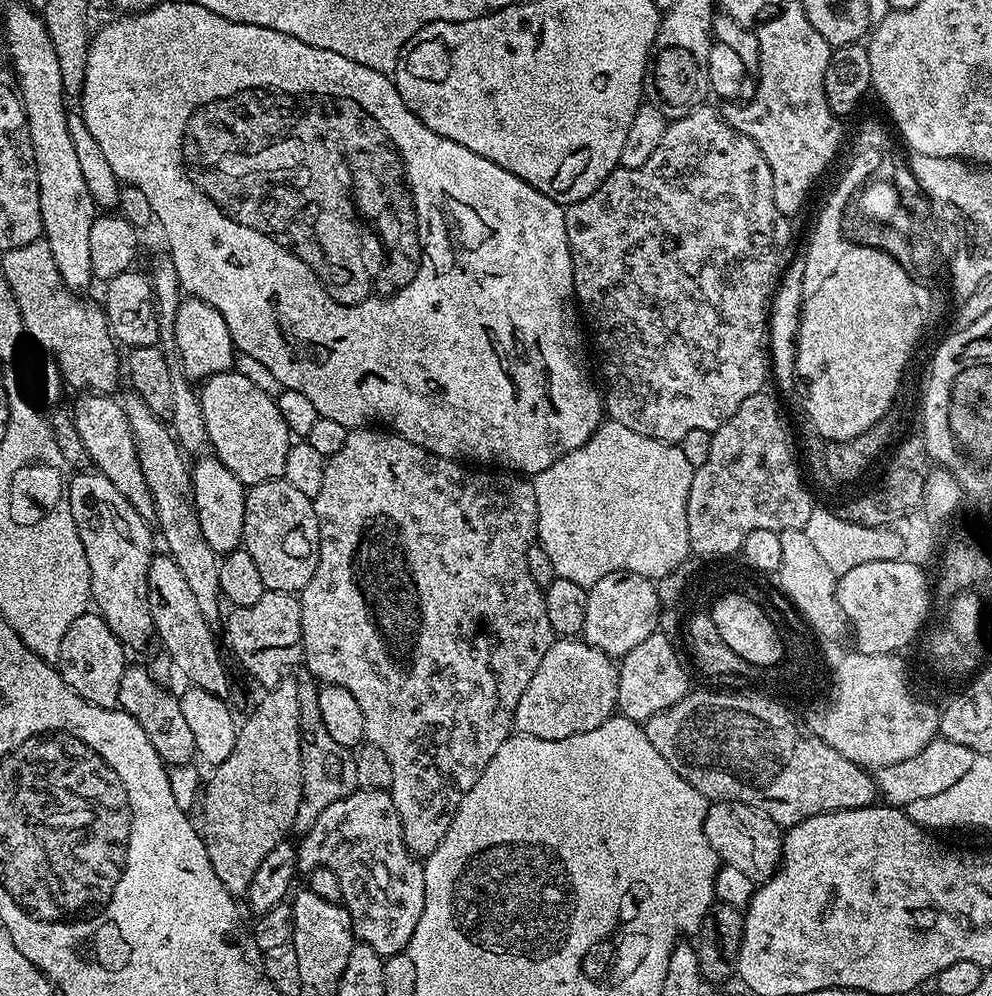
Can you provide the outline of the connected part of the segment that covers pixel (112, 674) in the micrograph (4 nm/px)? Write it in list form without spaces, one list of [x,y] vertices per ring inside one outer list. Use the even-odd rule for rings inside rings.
[[[89,610],[74,618],[74,622],[70,622],[70,630],[62,634],[62,650],[58,657],[60,677],[86,702],[115,708],[120,703],[120,683],[126,667],[124,652],[125,645],[112,633],[110,626],[106,626],[99,612]]]

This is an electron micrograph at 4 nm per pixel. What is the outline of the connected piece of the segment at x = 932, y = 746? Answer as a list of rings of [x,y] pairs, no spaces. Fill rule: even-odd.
[[[937,738],[914,754],[914,758],[906,758],[906,762],[894,762],[894,766],[879,769],[874,776],[876,787],[889,805],[903,806],[918,802],[918,798],[931,798],[933,794],[942,794],[942,790],[950,790],[950,786],[959,782],[966,775],[966,770],[974,766],[976,757],[976,753],[966,750],[966,746],[958,746],[958,742]]]

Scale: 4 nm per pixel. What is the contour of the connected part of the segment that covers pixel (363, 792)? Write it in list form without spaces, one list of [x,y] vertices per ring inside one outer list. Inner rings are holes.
[[[357,787],[356,791],[351,792],[346,798],[342,798],[338,802],[326,806],[326,810],[322,810],[322,814],[318,814],[318,818],[314,822],[312,829],[303,833],[301,840],[304,840],[302,842],[299,841],[298,844],[298,864],[301,869],[325,868],[326,870],[334,870],[334,874],[338,874],[338,882],[342,882],[342,894],[344,895],[342,903],[348,909],[348,913],[352,919],[353,937],[359,943],[370,945],[382,958],[405,951],[410,938],[414,934],[414,926],[418,926],[418,918],[422,918],[422,906],[424,905],[424,866],[417,857],[408,851],[406,842],[402,838],[402,822],[398,818],[398,810],[392,801],[391,791]]]

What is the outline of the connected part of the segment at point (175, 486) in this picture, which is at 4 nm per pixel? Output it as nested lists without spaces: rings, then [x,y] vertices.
[[[131,390],[125,392],[125,396],[122,396],[124,413],[134,434],[138,462],[142,462],[142,475],[146,477],[146,486],[150,486],[150,494],[154,498],[155,527],[158,532],[160,527],[160,532],[164,535],[164,544],[168,547],[165,548],[167,555],[171,556],[185,575],[206,626],[210,628],[213,635],[221,635],[226,624],[224,612],[220,610],[222,593],[218,554],[210,546],[210,542],[206,542],[202,534],[202,526],[198,526],[196,504],[192,500],[192,474],[189,461],[184,461],[185,453],[177,444],[171,427],[164,423],[161,417],[156,416],[135,392]]]

